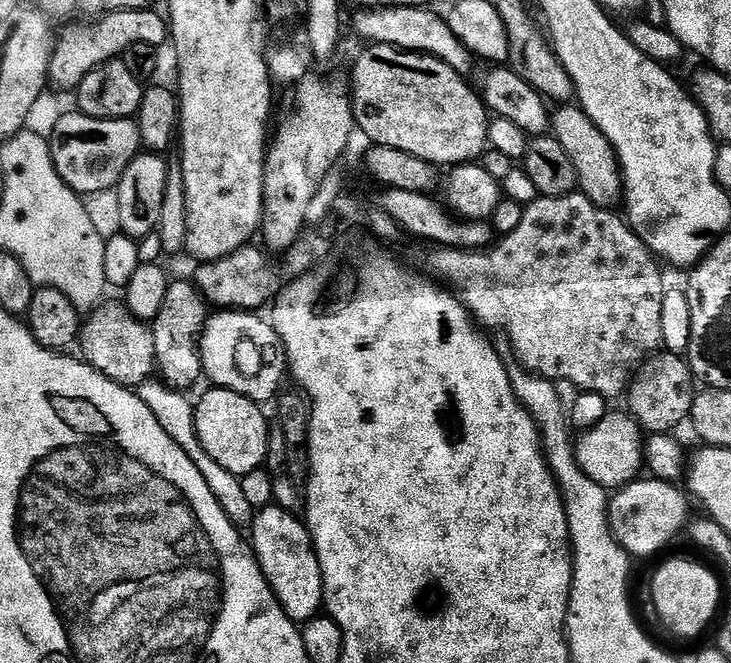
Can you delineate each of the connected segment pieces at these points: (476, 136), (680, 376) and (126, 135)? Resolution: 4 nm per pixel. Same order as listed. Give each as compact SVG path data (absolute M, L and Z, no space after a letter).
M373 43L360 56L350 79L352 115L357 129L372 139L373 145L390 146L406 154L414 154L437 166L464 166L476 162L489 147L490 112L483 99L467 84L461 73L446 62L422 52L393 48L390 44Z
M661 350L648 357L636 369L626 393L627 411L645 433L671 433L692 414L692 404L698 395L698 381L683 355Z
M79 110L65 111L58 126L55 127L50 139L52 149L52 161L66 186L70 186L81 197L96 196L99 192L111 193L124 176L125 170L130 166L130 162L141 151L140 132L136 129L132 120L99 120L90 118Z

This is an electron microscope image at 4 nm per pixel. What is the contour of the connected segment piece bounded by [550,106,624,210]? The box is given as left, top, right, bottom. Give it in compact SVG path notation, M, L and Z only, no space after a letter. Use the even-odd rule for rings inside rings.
M560 106L555 109L554 115L550 120L551 129L554 131L555 139L570 154L570 162L574 162L574 170L578 170L578 188L582 195L598 205L599 208L615 209L616 203L621 203L624 191L624 178L620 170L620 162L616 158L616 152L612 148L612 143L602 134L602 130L597 128L590 117L579 106Z

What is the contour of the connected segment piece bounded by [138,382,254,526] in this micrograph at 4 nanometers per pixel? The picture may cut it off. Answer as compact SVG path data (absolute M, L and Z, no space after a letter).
M149 382L143 385L139 389L138 395L146 402L148 409L156 415L162 430L166 430L166 434L170 434L172 441L184 451L186 458L190 458L190 462L194 462L194 466L198 466L202 478L206 478L206 486L210 486L214 498L220 503L226 515L231 518L232 523L237 526L251 525L254 510L250 506L250 502L246 502L246 494L242 494L240 477L230 474L230 470L226 470L223 466L218 466L218 462L214 462L214 458L210 458L210 454L206 454L206 450L198 438L193 401L188 401L187 395L173 392L171 388L160 382Z

